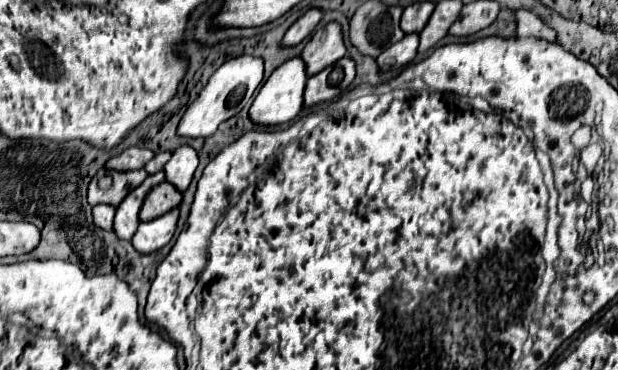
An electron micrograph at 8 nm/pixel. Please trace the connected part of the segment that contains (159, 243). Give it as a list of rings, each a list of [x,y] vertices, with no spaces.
[[[173,209],[149,223],[139,223],[139,229],[133,235],[131,243],[141,253],[153,253],[171,241],[175,227],[177,223],[175,223],[175,209]]]

